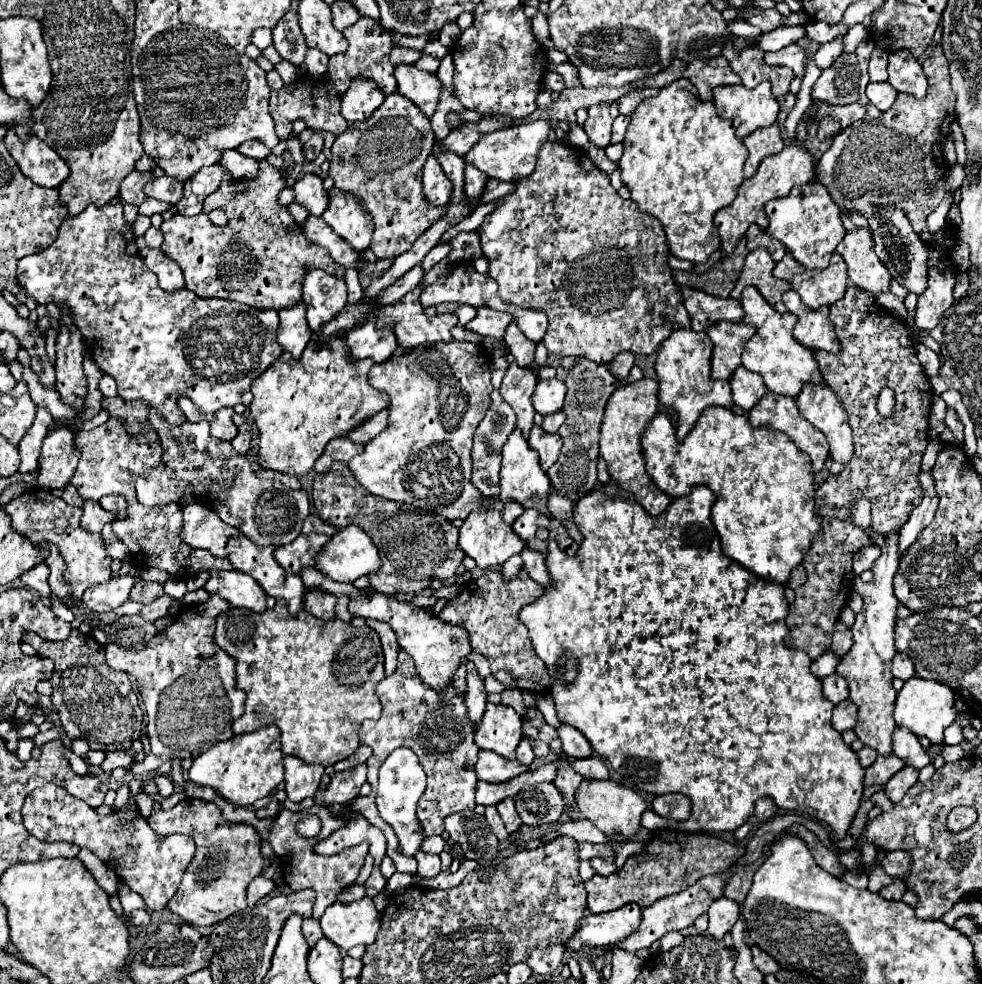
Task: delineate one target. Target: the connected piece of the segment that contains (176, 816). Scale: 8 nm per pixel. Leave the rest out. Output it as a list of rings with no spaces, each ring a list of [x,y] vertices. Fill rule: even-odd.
[[[184,799],[178,805],[174,805],[172,809],[158,809],[148,817],[148,825],[158,833],[158,835],[168,835],[168,833],[184,833],[190,835],[196,841],[196,855],[190,863],[190,867],[186,869],[182,883],[176,891],[176,895],[168,901],[168,909],[178,913],[186,923],[194,925],[194,927],[210,927],[216,925],[218,921],[240,913],[246,909],[246,887],[248,883],[262,873],[264,867],[264,859],[260,855],[260,837],[258,833],[246,825],[246,823],[230,823],[222,817],[222,811],[216,807],[216,803],[210,801],[200,801],[200,799]],[[214,865],[220,867],[220,873],[216,879],[202,879],[202,873],[206,873],[208,869],[212,869]]]

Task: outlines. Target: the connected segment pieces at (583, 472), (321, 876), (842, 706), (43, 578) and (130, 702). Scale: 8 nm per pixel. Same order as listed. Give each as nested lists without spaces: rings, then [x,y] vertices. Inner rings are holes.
[[[580,357],[566,377],[566,387],[568,387],[566,403],[564,403],[566,421],[558,429],[564,445],[562,445],[558,461],[546,471],[546,475],[552,487],[560,495],[568,495],[574,503],[574,499],[580,499],[580,495],[586,495],[598,483],[596,481],[596,459],[598,459],[600,423],[602,423],[604,407],[618,385],[616,385],[616,379],[610,375],[610,371],[602,363],[594,363],[586,357]]]
[[[320,807],[320,809],[316,809],[316,813],[318,813],[318,817],[322,817],[322,825],[324,825],[318,837],[314,837],[314,839],[304,839],[304,837],[298,837],[298,833],[296,833],[296,829],[294,829],[296,823],[306,815],[306,811],[292,813],[292,811],[288,811],[288,809],[282,809],[282,811],[278,813],[278,817],[274,819],[274,823],[272,823],[268,841],[270,841],[270,845],[272,845],[274,853],[276,853],[282,869],[284,869],[284,881],[286,881],[294,891],[300,891],[300,889],[306,889],[306,887],[310,887],[310,889],[316,891],[314,919],[320,919],[320,915],[324,913],[324,909],[326,909],[332,901],[336,901],[336,895],[338,895],[342,889],[350,887],[350,885],[356,881],[356,877],[358,877],[358,873],[360,873],[360,867],[364,865],[364,859],[366,859],[366,855],[368,855],[368,845],[366,845],[366,843],[354,845],[354,847],[344,849],[340,855],[330,855],[330,857],[328,857],[328,855],[316,855],[316,853],[314,853],[314,843],[322,841],[322,839],[328,837],[332,831],[336,831],[338,827],[344,825],[344,821],[342,821],[340,817],[332,817],[332,815],[328,813],[328,809],[322,809],[322,807]]]
[[[842,701],[832,711],[832,725],[838,733],[854,729],[858,723],[858,707],[852,701]]]
[[[40,563],[40,565],[36,565],[36,567],[32,567],[30,571],[26,571],[22,577],[20,577],[20,581],[22,581],[22,585],[24,587],[28,587],[28,589],[32,589],[32,591],[36,591],[38,595],[42,595],[42,597],[48,597],[50,595],[50,587],[48,587],[48,567],[44,565],[44,563]]]
[[[72,629],[66,641],[46,641],[31,631],[24,633],[22,641],[30,643],[38,657],[46,657],[54,663],[54,673],[50,679],[52,703],[60,715],[62,729],[70,739],[86,739],[90,749],[100,751],[132,747],[134,739],[138,739],[142,731],[140,701],[128,681],[128,675],[114,671],[106,663],[102,645],[78,629]]]

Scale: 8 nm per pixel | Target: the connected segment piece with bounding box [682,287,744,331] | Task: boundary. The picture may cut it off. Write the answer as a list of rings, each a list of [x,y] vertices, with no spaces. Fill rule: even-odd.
[[[682,287],[682,297],[684,297],[684,307],[692,319],[694,331],[704,331],[712,323],[716,323],[716,319],[728,319],[738,323],[744,317],[740,303],[734,301],[732,297],[720,299],[692,287]]]

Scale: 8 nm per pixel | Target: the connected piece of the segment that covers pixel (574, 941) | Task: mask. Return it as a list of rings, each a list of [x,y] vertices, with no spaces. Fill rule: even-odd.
[[[626,903],[624,907],[600,915],[588,915],[580,921],[578,931],[568,939],[568,947],[578,951],[584,945],[606,947],[628,939],[642,923],[642,907]]]

